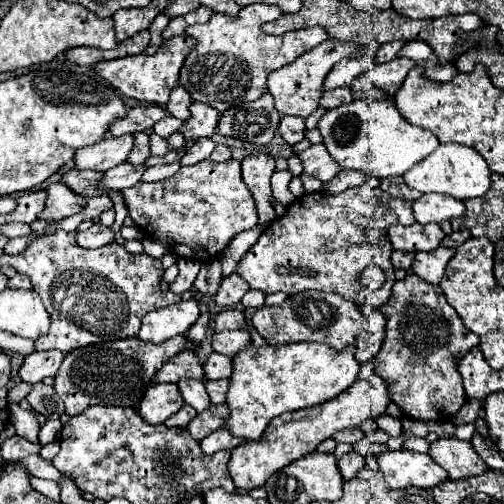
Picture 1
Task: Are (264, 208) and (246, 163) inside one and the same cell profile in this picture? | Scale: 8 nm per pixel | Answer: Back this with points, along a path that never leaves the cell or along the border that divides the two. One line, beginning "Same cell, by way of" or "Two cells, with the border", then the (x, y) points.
Same cell, by way of (262, 175)

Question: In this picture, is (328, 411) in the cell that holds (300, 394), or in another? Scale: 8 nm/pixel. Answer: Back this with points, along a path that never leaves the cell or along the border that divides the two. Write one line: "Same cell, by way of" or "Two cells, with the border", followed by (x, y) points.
Two cells, with the border (246, 441), (259, 440), (273, 418), (294, 412), (295, 410), (328, 402), (341, 395), (345, 390), (348, 390), (358, 379)

